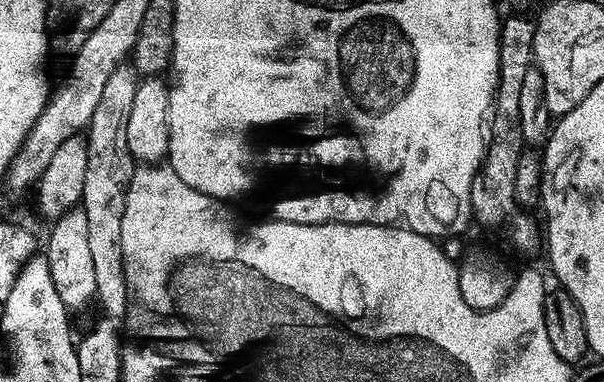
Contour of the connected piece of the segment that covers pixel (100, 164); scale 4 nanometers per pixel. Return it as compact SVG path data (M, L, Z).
M116 65L104 84L104 92L96 103L96 112L92 112L89 127L84 134L88 164L84 168L84 192L80 209L88 216L88 249L92 255L92 269L96 272L96 302L102 305L106 313L103 315L110 320L124 317L128 303L126 269L122 263L122 246L118 241L126 191L130 175L136 168L128 152L126 117L131 111L132 96L136 96L138 84L139 79L131 65Z

